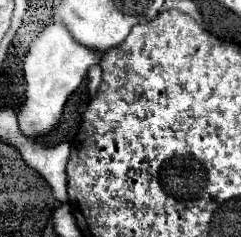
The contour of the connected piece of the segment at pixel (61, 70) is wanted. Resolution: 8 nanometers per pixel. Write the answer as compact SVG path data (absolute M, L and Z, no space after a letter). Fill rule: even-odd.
M52 24L46 30L42 30L34 42L28 48L26 60L24 60L24 80L26 80L26 100L22 108L18 110L18 122L20 130L28 138L42 138L48 136L62 118L62 110L70 98L72 92L82 84L86 78L86 72L92 64L96 64L100 58L86 46L80 46L64 24Z

